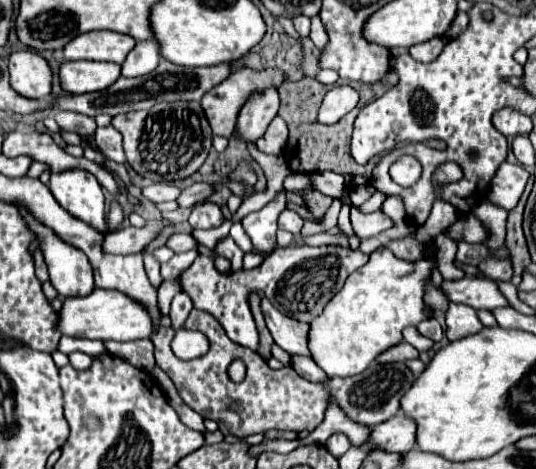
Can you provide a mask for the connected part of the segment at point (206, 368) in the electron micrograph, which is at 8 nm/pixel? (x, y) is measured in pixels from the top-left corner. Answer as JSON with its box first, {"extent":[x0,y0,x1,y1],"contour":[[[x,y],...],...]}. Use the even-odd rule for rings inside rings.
{"extent":[150,308,414,438],"contour":[[[194,308],[185,321],[184,328],[206,334],[210,338],[210,352],[202,358],[180,360],[178,356],[174,356],[170,348],[170,342],[174,338],[174,328],[160,326],[160,330],[150,336],[154,342],[156,364],[172,378],[182,400],[192,410],[196,410],[202,418],[210,418],[218,422],[222,434],[232,434],[238,438],[256,432],[264,434],[266,430],[272,428],[312,432],[324,420],[326,406],[330,402],[340,406],[350,420],[372,428],[398,414],[400,410],[398,392],[402,398],[402,394],[406,394],[406,390],[414,382],[414,376],[406,364],[378,364],[378,362],[372,362],[366,372],[350,378],[328,378],[326,382],[310,382],[300,378],[290,366],[284,366],[280,370],[270,370],[270,366],[258,352],[238,346],[236,342],[230,342],[222,326],[218,326],[218,322],[214,322],[214,318],[210,318],[202,310]],[[236,358],[242,358],[242,362],[246,364],[246,378],[242,382],[232,382],[228,376],[228,366]]]}

